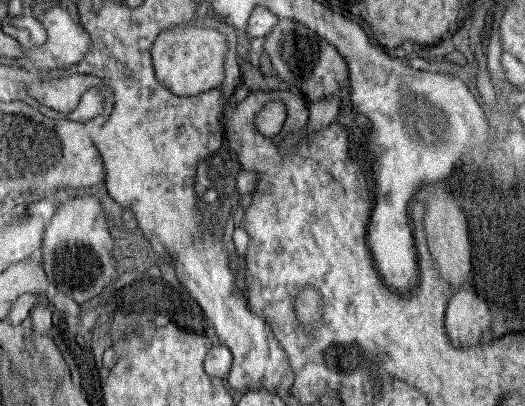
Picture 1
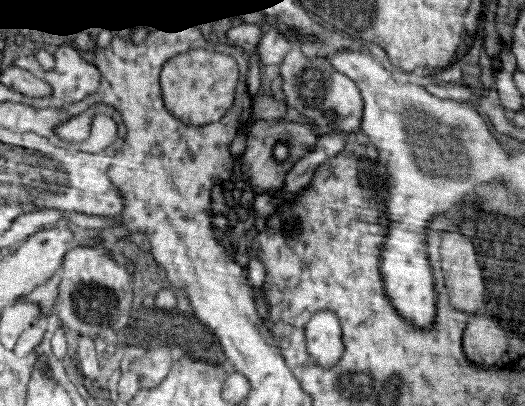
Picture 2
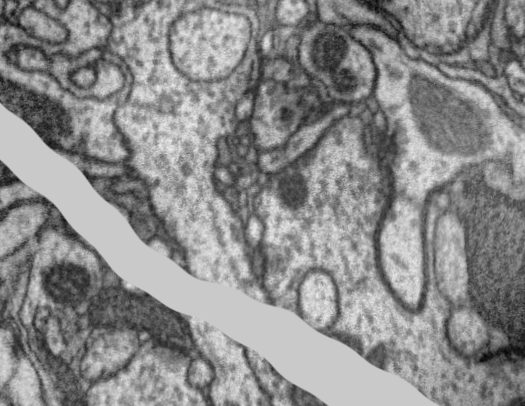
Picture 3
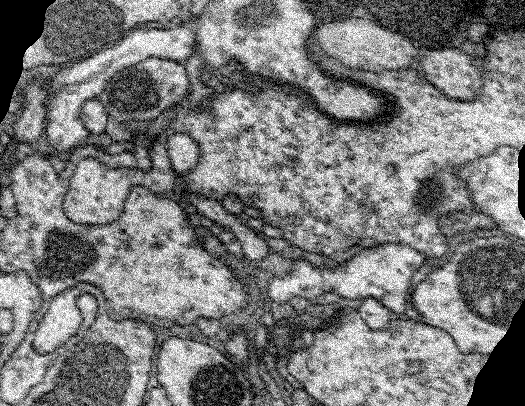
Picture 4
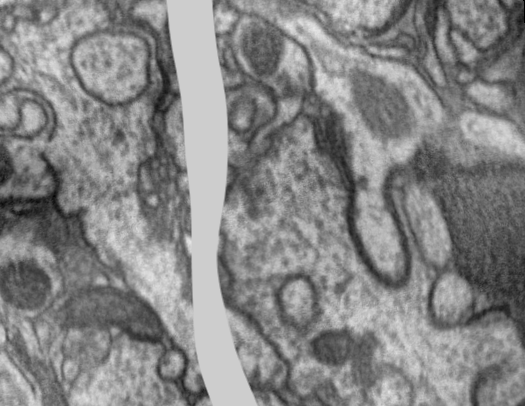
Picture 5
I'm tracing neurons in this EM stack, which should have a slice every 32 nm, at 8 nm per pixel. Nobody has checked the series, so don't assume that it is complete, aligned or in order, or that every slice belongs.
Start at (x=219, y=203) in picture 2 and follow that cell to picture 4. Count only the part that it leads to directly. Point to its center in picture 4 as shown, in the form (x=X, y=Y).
(x=213, y=244)

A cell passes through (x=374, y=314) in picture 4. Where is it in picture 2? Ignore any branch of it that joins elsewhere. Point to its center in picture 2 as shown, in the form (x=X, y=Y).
(x=236, y=389)

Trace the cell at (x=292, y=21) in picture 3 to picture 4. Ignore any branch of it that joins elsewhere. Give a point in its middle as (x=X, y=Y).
(x=95, y=116)

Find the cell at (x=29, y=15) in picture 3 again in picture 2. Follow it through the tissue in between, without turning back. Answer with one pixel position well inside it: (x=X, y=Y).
(x=22, y=82)

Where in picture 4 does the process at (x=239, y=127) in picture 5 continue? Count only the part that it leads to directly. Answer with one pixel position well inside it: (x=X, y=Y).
(x=185, y=152)

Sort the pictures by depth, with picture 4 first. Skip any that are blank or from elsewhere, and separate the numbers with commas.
4, 1, 5, 2, 3

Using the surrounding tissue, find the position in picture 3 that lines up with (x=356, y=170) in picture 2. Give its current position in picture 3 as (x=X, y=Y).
(x=363, y=135)

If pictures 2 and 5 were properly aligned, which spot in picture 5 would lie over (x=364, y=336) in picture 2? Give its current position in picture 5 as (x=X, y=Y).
(x=341, y=298)

